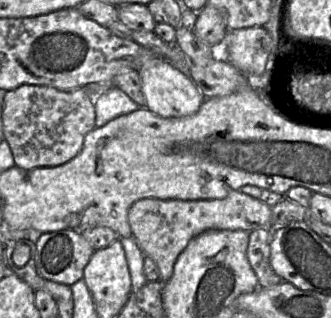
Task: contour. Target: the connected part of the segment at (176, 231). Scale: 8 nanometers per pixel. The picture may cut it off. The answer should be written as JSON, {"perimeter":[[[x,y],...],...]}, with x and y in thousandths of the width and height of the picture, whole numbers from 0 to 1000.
{"perimeter":[[[701,601],[674,626],[644,629],[480,629],[423,626],[387,660],[387,701],[399,745],[438,805],[459,811],[483,852],[480,884],[502,890],[523,862],[538,805],[592,742],[631,723],[737,723],[761,730],[819,717],[819,651],[785,626],[728,601]]]}

